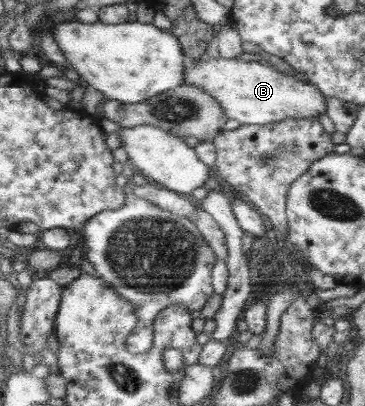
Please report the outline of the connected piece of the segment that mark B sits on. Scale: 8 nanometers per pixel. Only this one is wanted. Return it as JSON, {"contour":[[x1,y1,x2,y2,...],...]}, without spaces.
{"contour":[[208,55,202,59,188,60,184,84,202,88,215,97,226,115,241,125,271,124,289,117,317,118,327,108,325,98,313,85,253,60,240,61,221,56,211,58]]}

